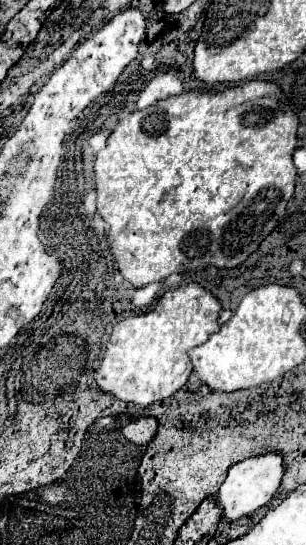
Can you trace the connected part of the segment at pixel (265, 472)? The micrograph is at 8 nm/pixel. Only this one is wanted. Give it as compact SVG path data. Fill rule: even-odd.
M266 453L266 455L260 455L260 457L250 457L250 459L244 459L236 465L230 467L228 471L228 477L224 479L218 495L216 495L216 501L220 503L220 507L224 509L224 519L226 521L236 521L244 515L250 515L254 513L258 507L266 505L272 495L276 493L278 485L280 485L280 479L282 479L282 457L276 455L276 453Z

